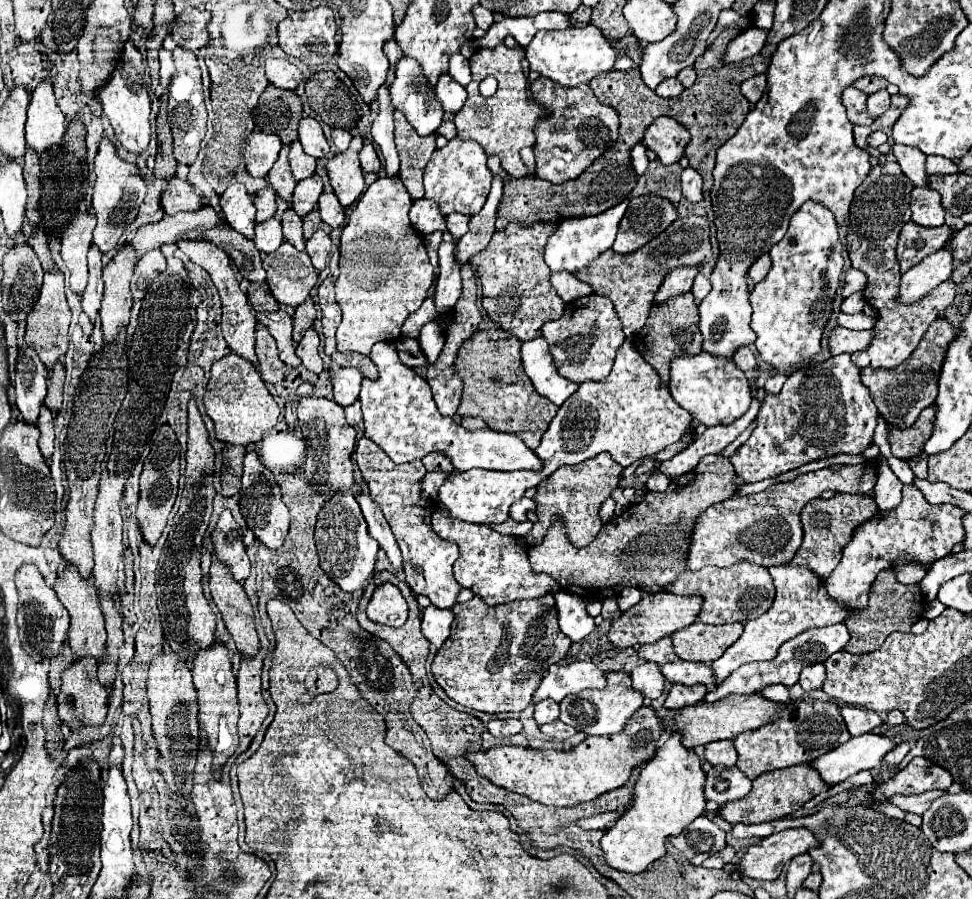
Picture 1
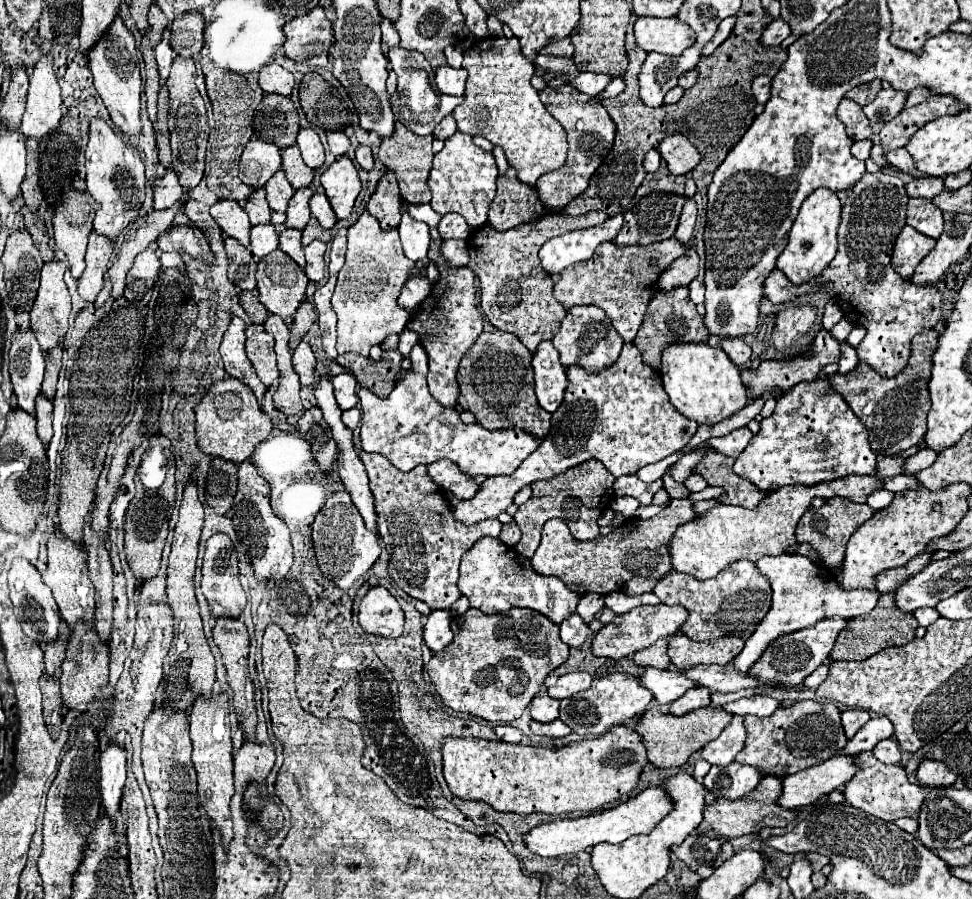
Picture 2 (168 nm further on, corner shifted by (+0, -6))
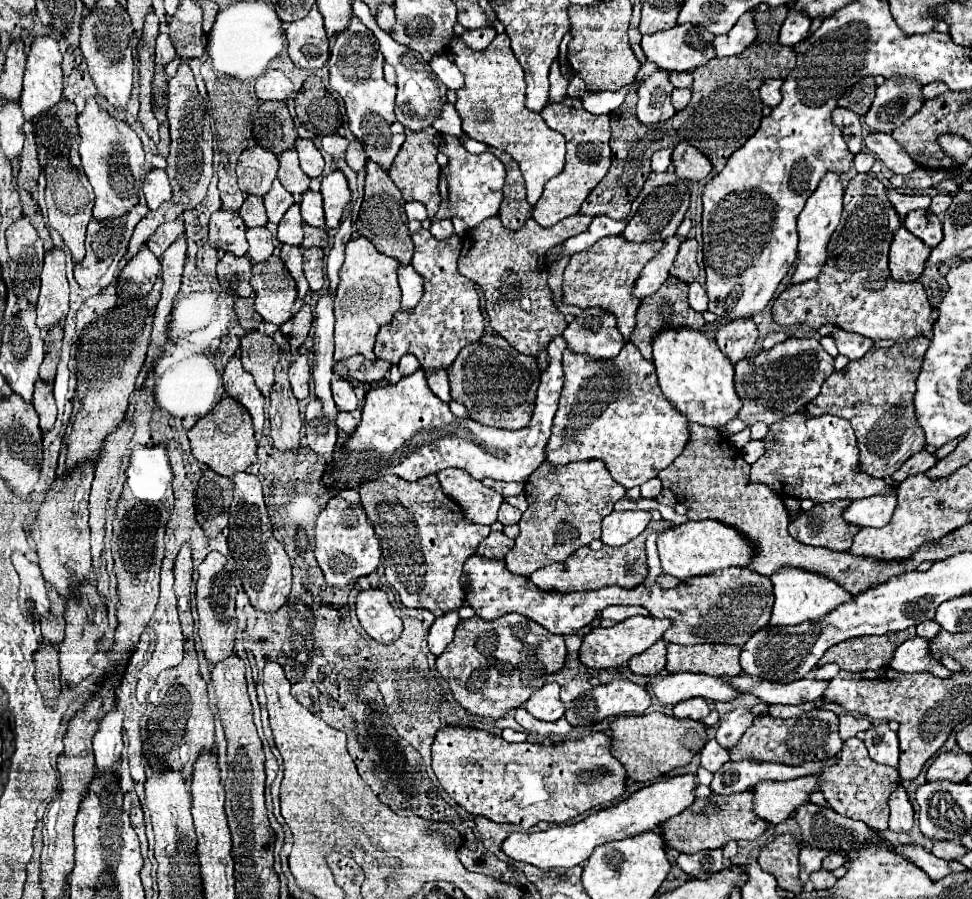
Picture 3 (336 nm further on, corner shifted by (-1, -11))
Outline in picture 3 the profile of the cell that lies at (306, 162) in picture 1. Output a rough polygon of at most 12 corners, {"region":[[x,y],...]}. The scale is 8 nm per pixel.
{"region":[[296,150],[280,156],[278,178],[282,186],[302,196],[310,178],[298,164]]}

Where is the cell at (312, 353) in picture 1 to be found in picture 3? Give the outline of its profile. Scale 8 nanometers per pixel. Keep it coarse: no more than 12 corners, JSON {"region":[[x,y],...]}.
{"region":[[306,354],[290,364],[288,378],[298,400],[308,396],[310,364]]}

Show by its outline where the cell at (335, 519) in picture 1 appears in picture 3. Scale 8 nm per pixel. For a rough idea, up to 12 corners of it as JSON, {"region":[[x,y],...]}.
{"region":[[330,498],[314,526],[326,582],[346,588],[382,558],[360,506]]}

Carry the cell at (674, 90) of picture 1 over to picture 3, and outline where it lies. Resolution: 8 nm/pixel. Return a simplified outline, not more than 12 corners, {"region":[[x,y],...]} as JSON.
{"region":[[674,90],[672,106],[684,110],[690,102],[690,90]]}

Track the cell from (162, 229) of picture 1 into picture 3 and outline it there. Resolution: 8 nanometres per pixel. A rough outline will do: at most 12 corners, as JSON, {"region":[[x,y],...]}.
{"region":[[224,254],[218,280],[236,296],[252,296],[246,256]]}

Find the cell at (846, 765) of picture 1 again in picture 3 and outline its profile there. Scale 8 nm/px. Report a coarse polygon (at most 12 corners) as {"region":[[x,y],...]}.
{"region":[[820,778],[760,782],[754,810],[770,824],[784,822]]}

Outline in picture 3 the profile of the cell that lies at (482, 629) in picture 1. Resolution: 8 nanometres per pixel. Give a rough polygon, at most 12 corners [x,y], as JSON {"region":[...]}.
{"region":[[526,616],[462,620],[436,658],[466,712],[500,720],[564,662]]}

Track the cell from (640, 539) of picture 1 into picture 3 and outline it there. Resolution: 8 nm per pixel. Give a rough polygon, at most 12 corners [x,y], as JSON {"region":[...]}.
{"region":[[650,520],[632,542],[580,548],[532,572],[542,590],[636,588],[648,578],[644,542]]}

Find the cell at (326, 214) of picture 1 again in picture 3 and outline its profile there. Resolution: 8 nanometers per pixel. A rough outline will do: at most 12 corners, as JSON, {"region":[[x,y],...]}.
{"region":[[306,190],[300,208],[306,224],[326,228],[320,192]]}

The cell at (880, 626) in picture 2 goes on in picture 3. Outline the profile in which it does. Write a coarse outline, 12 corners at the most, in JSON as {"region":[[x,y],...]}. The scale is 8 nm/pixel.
{"region":[[916,628],[850,638],[832,646],[820,666],[848,672],[888,666]]}

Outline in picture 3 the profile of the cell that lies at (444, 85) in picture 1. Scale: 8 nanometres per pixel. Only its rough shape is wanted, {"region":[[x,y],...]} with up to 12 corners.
{"region":[[446,54],[432,58],[436,78],[448,90],[464,86],[464,74]]}

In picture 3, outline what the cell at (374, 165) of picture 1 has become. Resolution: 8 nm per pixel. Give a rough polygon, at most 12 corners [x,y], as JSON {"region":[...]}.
{"region":[[358,140],[350,142],[346,162],[354,172],[366,166],[366,152]]}

